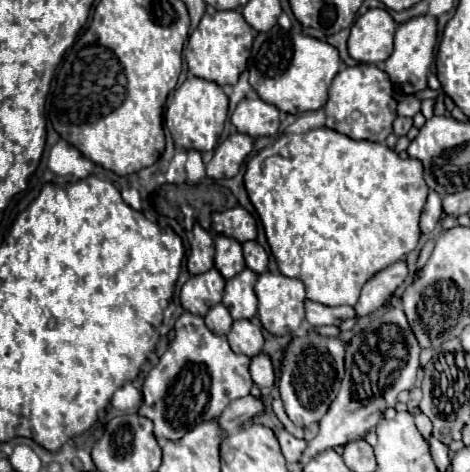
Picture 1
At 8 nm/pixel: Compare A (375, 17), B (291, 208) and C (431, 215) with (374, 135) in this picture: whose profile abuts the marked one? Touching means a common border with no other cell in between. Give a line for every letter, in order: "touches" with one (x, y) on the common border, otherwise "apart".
A: touches (370, 64)
B: touches (352, 138)
C: apart

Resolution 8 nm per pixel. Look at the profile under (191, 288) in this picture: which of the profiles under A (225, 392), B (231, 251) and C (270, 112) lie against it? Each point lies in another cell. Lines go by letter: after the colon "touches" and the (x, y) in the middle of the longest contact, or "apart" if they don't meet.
A: touches (194, 314)
B: touches (220, 273)
C: apart

